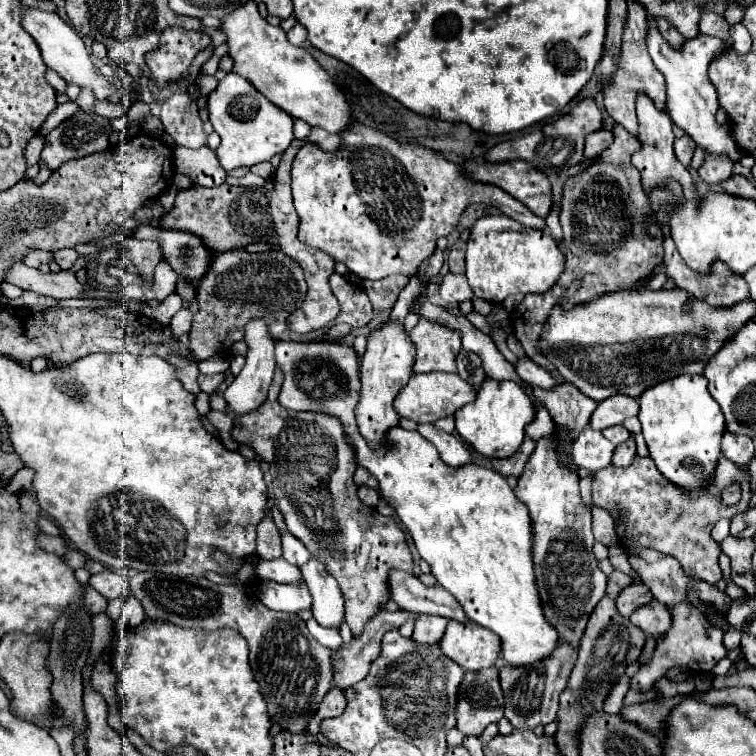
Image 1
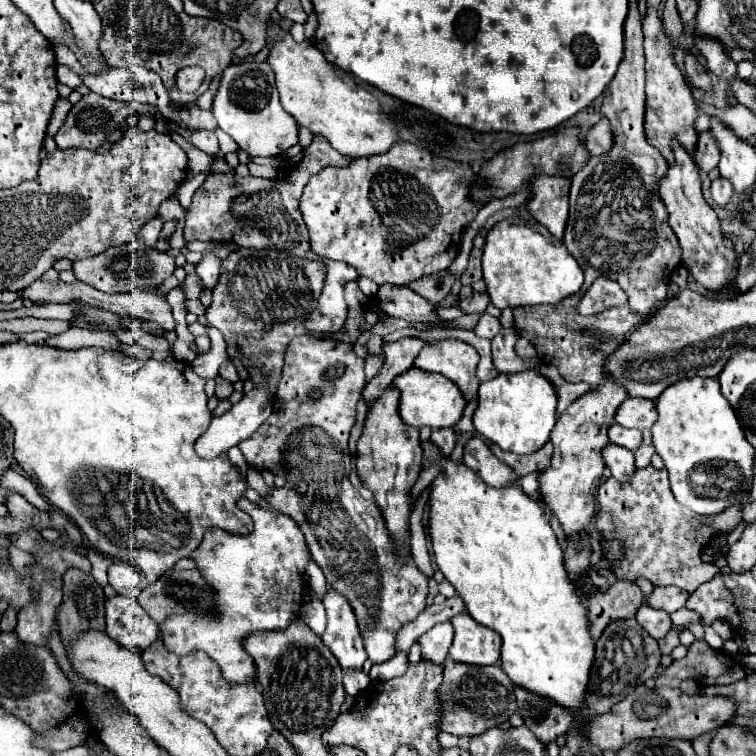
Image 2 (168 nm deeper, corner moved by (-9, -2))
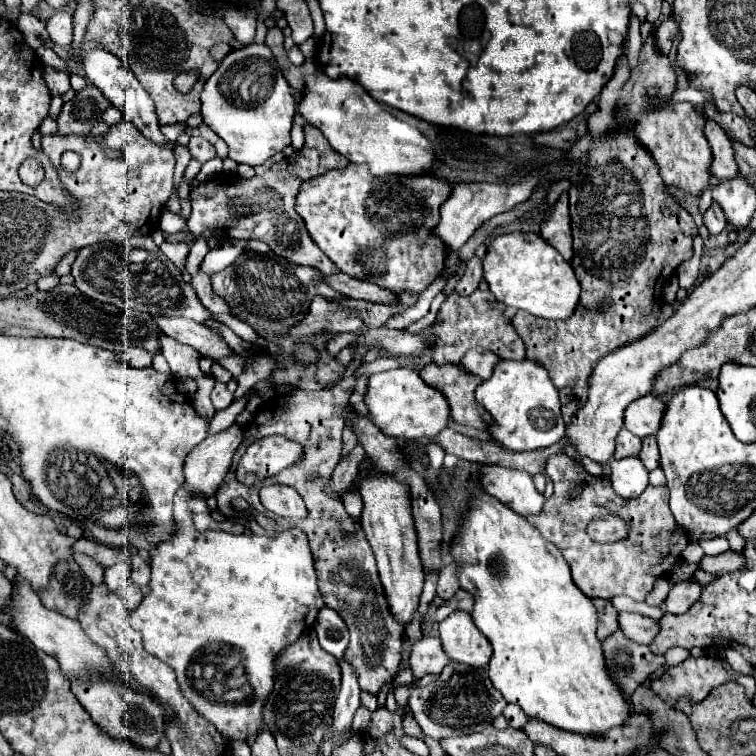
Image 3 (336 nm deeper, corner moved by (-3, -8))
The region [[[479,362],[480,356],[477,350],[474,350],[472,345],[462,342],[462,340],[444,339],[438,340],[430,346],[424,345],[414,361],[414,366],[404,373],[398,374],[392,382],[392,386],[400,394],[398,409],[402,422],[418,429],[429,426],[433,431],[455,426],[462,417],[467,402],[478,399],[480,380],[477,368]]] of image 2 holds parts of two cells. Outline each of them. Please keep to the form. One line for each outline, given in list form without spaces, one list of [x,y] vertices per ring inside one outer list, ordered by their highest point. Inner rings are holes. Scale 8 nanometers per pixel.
[[[438,340],[432,345],[424,345],[414,365],[417,369],[442,374],[453,381],[466,402],[478,399],[480,380],[477,368],[479,353],[472,345],[462,340]]]
[[[414,365],[402,374],[398,374],[392,386],[399,392],[399,415],[402,422],[414,428],[429,426],[436,429],[450,428],[457,424],[467,406],[465,398],[457,385],[439,373],[426,372]]]

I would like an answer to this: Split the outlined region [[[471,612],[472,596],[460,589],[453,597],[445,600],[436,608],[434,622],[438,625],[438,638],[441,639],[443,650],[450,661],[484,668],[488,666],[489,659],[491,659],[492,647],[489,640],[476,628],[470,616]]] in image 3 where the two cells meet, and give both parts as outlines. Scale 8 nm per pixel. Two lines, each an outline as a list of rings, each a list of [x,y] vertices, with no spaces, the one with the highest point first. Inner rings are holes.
[[[459,590],[449,600],[445,600],[439,607],[436,608],[434,614],[434,622],[436,624],[441,623],[444,618],[450,616],[452,612],[464,611],[472,612],[472,596],[468,595],[468,592]]]
[[[456,611],[438,623],[438,638],[450,661],[475,668],[488,666],[491,643],[476,628],[469,612]]]

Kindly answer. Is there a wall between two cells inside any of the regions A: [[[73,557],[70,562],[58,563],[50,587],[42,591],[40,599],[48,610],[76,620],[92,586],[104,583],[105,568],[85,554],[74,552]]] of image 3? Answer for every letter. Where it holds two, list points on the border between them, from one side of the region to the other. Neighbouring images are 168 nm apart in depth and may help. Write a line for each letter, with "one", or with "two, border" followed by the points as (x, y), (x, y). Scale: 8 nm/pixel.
A: two, border (74, 560), (84, 573), (92, 585)

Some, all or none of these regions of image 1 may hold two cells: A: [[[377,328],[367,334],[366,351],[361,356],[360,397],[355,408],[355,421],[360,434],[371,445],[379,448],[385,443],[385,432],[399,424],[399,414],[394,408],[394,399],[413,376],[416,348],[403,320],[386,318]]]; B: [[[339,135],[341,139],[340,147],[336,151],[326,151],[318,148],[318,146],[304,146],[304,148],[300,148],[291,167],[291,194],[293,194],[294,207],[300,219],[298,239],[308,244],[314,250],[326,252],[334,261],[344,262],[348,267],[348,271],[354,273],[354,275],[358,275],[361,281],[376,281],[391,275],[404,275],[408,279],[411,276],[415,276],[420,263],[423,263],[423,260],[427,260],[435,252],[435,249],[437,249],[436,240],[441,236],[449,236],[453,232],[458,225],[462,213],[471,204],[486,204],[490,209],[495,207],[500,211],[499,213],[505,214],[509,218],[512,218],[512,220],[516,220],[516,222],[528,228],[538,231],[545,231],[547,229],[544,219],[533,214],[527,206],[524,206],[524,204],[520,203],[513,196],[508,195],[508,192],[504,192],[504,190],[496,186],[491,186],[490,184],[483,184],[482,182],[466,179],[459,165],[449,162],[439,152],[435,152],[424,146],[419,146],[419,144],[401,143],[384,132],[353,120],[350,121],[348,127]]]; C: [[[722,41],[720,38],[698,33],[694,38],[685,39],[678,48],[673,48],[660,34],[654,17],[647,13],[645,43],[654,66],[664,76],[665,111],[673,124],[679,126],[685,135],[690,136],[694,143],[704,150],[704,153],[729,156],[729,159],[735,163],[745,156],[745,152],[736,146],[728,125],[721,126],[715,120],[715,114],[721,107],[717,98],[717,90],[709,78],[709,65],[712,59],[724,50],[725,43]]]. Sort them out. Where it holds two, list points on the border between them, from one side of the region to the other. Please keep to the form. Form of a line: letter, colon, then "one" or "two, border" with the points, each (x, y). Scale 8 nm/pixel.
A: one
B: one
C: one

